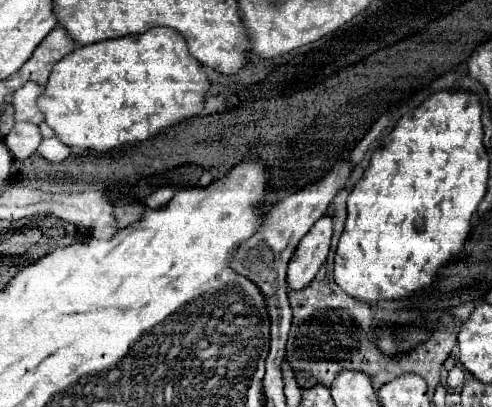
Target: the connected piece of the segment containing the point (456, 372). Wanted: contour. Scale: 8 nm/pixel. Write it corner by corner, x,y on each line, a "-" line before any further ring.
454,366
454,368
448,372
448,378
446,378
448,390
456,390
462,382
464,382
464,370
458,368
458,366

